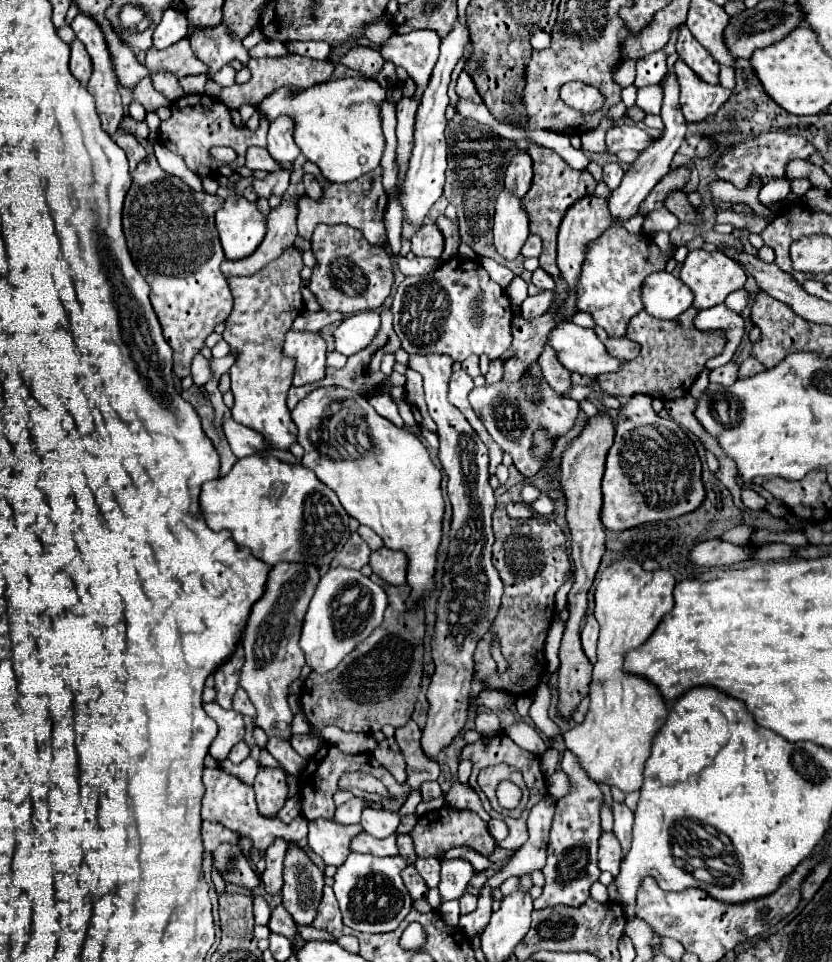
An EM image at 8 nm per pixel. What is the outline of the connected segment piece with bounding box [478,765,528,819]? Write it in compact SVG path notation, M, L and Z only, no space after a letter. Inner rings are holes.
M496 765L496 767L482 769L480 775L478 775L478 785L480 785L480 789L486 793L490 805L492 805L496 811L502 811L502 815L508 815L515 819L522 815L524 805L528 803L528 787L524 785L522 773L520 773L518 769L514 769L514 767L510 767L510 765ZM504 779L514 781L514 783L522 789L522 793L524 793L520 805L518 805L514 811L508 811L508 809L504 809L504 807L500 807L500 805L498 805L498 799L496 799L496 787L498 787L498 783L504 781Z

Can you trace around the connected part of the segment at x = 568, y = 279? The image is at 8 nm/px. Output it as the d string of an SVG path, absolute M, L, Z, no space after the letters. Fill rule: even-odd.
M586 195L582 199L578 199L564 215L562 223L560 223L560 231L558 231L558 259L556 259L556 265L560 269L560 275L562 275L562 281L568 285L568 297L566 297L566 303L562 303L562 315L566 315L564 321L572 321L572 317L578 313L578 307L576 307L576 283L578 283L578 275L582 271L582 263L584 263L584 257L586 257L586 247L598 239L606 227L612 223L610 219L610 211L606 209L606 199L602 197L596 197L596 195Z

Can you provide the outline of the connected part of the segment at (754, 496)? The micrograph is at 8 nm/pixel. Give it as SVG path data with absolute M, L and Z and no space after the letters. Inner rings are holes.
M739 474L736 476L736 481L738 485L740 485L740 488L742 489L742 502L744 503L744 506L753 510L753 511L759 511L762 510L766 505L766 500L760 496L757 493L753 493L753 491L747 489L744 487L743 480Z

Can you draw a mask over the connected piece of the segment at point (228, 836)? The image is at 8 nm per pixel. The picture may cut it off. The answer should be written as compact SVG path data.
M202 821L202 843L204 843L204 851L208 855L214 855L214 851L222 845L222 843L234 843L238 841L238 835L230 829L226 829L220 823L214 821Z

